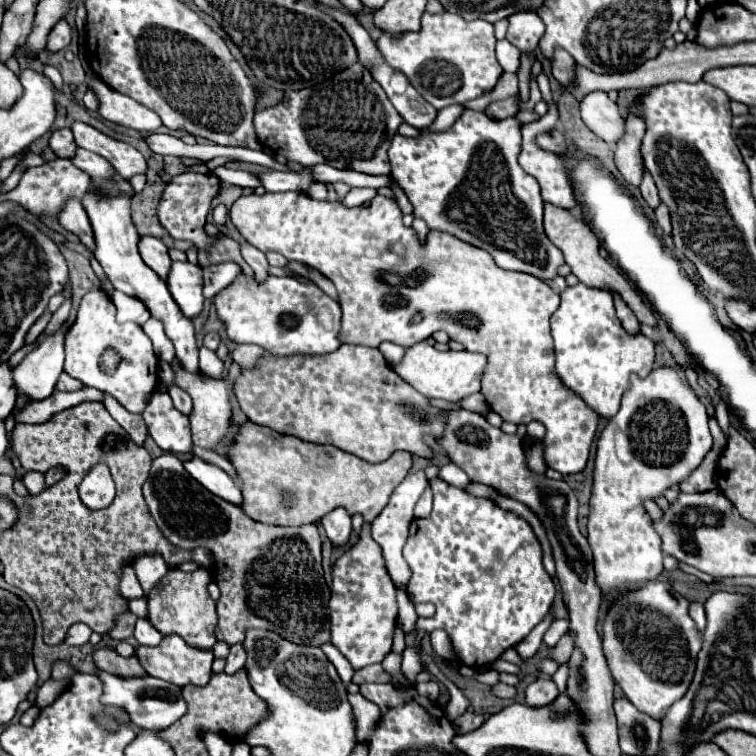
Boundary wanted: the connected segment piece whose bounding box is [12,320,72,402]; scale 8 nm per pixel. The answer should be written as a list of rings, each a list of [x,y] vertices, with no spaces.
[[[64,320],[58,330],[44,336],[34,350],[30,350],[22,362],[14,368],[14,386],[18,394],[32,402],[46,400],[58,382],[64,366],[64,342],[72,320]]]

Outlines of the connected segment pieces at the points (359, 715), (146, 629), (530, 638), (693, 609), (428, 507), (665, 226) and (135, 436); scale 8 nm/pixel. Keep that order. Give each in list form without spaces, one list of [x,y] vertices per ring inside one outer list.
[[[350,694],[348,698],[350,698],[352,714],[356,718],[358,742],[368,742],[370,732],[374,730],[372,726],[376,726],[378,718],[380,718],[380,710],[376,710],[376,706],[372,706],[372,702],[364,700],[362,694]]]
[[[138,618],[136,628],[134,628],[134,638],[138,640],[138,644],[144,646],[158,646],[162,640],[162,634],[144,618]]]
[[[548,614],[520,644],[516,644],[518,656],[520,656],[522,660],[528,660],[528,658],[532,658],[532,656],[536,654],[536,650],[538,650],[538,646],[540,646],[540,642],[542,642],[542,636],[544,636],[544,632],[548,630],[550,622],[552,622],[552,618],[550,618],[550,614]]]
[[[692,602],[692,604],[690,604],[690,616],[692,616],[692,620],[696,622],[698,630],[700,630],[700,632],[704,632],[704,628],[706,628],[706,614],[704,614],[704,606],[702,606],[702,604]]]
[[[426,488],[426,490],[424,490],[424,494],[422,494],[422,498],[420,498],[420,502],[418,502],[418,504],[416,504],[416,508],[414,508],[414,516],[416,516],[416,518],[426,518],[432,510],[432,505],[432,490],[430,490],[430,488]]]
[[[660,204],[658,208],[656,208],[656,222],[658,222],[658,226],[664,230],[664,234],[668,234],[668,236],[672,236],[672,224],[670,224],[670,214],[668,214],[668,208],[664,206],[664,204]]]
[[[106,396],[104,404],[106,404],[106,410],[110,412],[110,416],[128,432],[128,436],[130,436],[138,446],[142,446],[144,440],[146,440],[146,436],[148,436],[148,430],[146,430],[146,426],[144,426],[142,416],[124,410],[124,406],[118,406],[118,402],[112,400],[112,396]]]

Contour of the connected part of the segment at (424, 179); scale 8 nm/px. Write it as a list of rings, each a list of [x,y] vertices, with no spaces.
[[[464,110],[450,130],[420,132],[418,138],[396,134],[388,150],[392,164],[388,176],[366,176],[320,164],[312,166],[312,178],[324,184],[346,182],[352,188],[376,190],[396,184],[414,206],[414,216],[422,218],[428,228],[448,232],[486,250],[504,270],[554,280],[558,266],[564,264],[564,256],[544,234],[540,186],[518,164],[522,136],[516,126],[522,126],[518,118],[496,122],[484,112]]]

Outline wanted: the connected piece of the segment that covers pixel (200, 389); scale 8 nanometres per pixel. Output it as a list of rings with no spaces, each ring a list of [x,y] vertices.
[[[200,348],[200,372],[188,372],[180,364],[180,360],[172,360],[172,372],[174,372],[174,384],[182,390],[186,390],[194,402],[190,418],[190,428],[192,428],[192,442],[202,448],[214,448],[226,434],[228,434],[228,418],[230,418],[230,396],[232,396],[232,380],[240,374],[240,366],[234,364],[230,368],[228,380],[216,380],[222,374],[222,360],[216,356],[216,352],[208,348]]]

